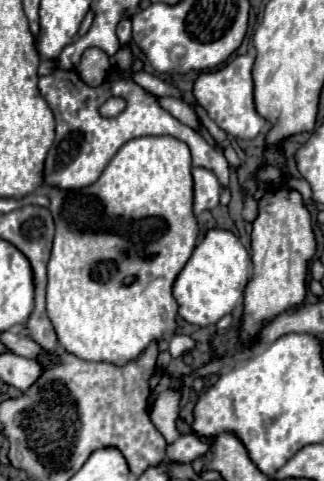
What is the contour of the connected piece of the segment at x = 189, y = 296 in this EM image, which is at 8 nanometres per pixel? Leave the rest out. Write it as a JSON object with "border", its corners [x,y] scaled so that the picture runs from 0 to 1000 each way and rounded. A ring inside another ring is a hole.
{"border":[[[642,478],[537,590],[537,620],[556,636],[556,661],[605,678],[673,674],[679,661],[710,653],[728,632],[747,628],[765,582],[772,528],[741,507],[741,499],[704,478]]]}

